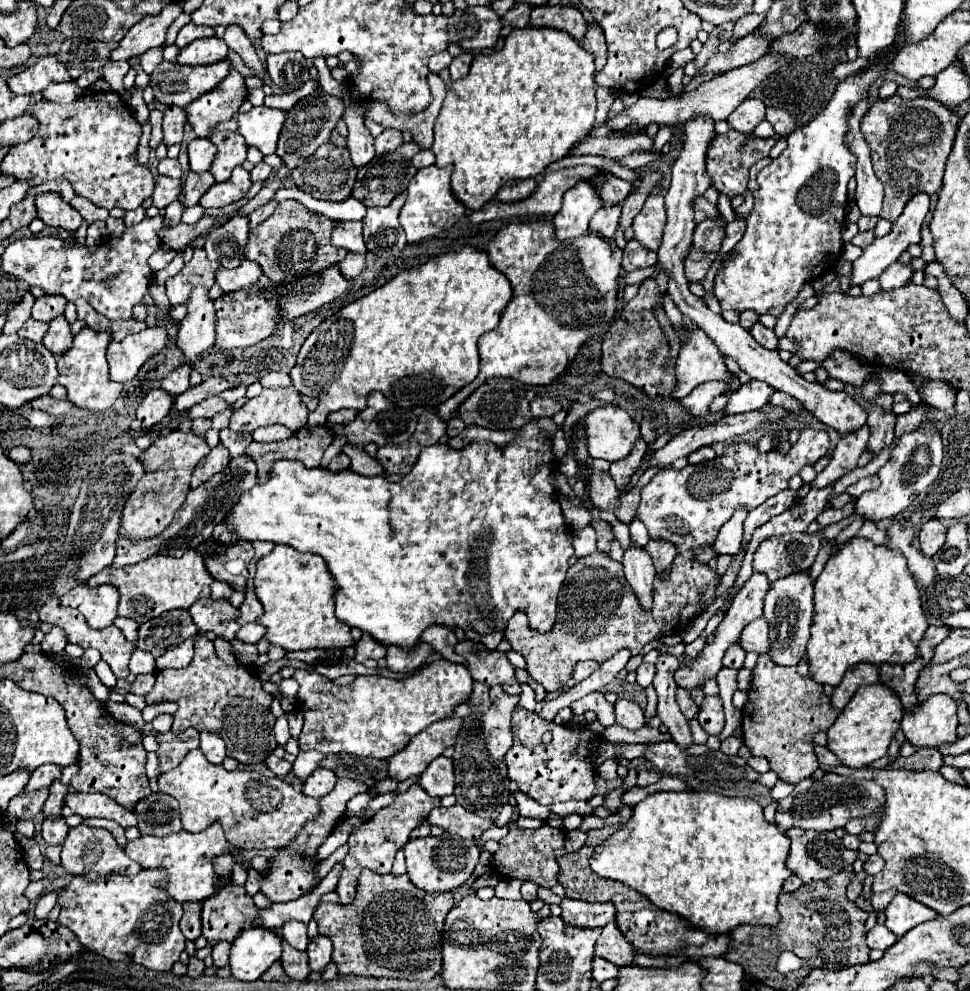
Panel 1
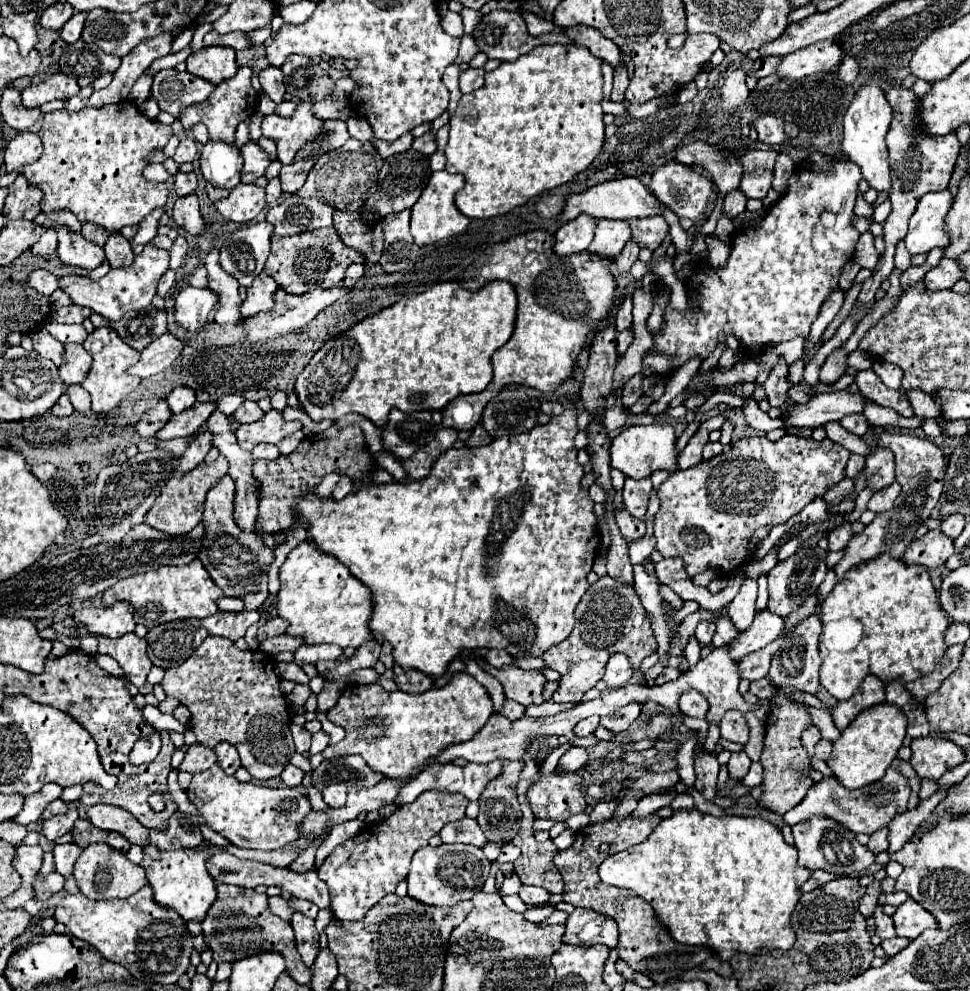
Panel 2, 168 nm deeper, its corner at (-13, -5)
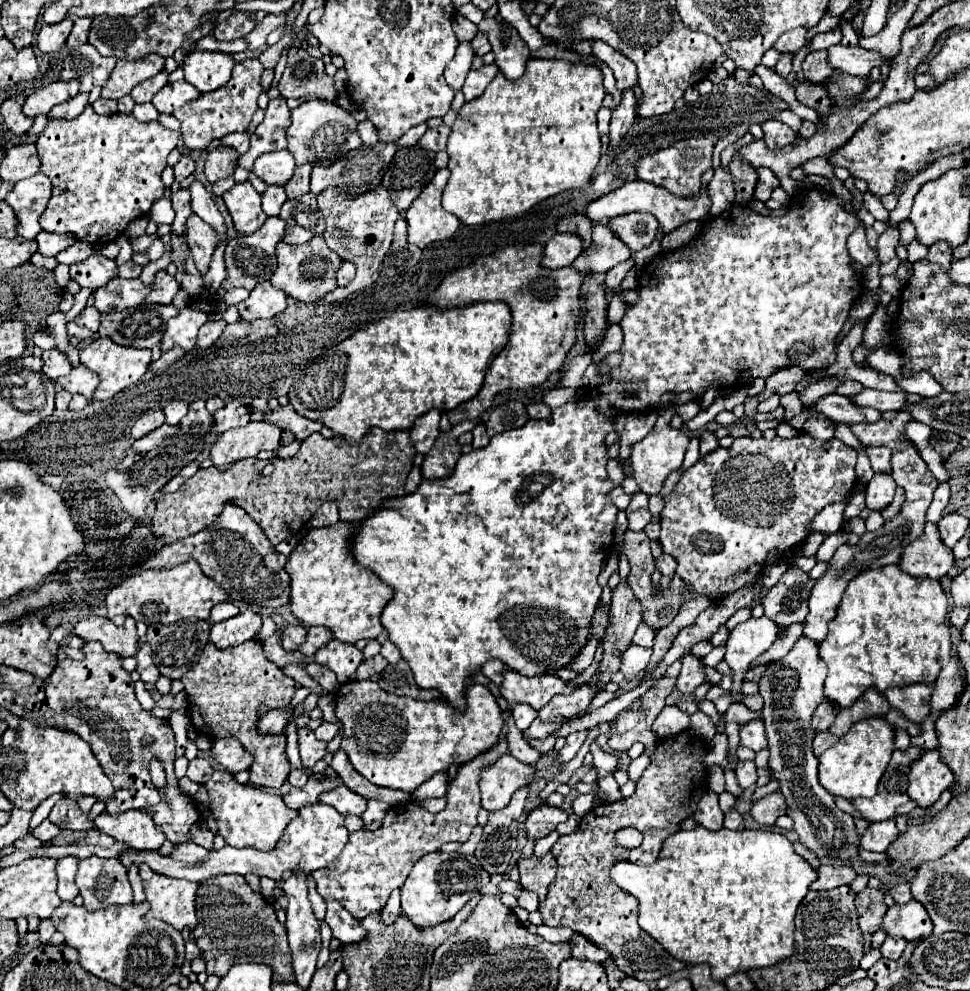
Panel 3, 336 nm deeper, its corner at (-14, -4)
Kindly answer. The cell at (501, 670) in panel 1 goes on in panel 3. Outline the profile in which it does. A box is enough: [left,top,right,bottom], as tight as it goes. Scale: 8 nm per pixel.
[500,668,572,710]

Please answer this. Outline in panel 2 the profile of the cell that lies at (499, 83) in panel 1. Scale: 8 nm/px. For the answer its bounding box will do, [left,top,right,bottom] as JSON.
[445,45,605,219]

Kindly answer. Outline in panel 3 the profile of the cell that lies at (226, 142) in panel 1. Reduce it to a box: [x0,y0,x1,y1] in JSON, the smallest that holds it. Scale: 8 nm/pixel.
[252,150,294,184]

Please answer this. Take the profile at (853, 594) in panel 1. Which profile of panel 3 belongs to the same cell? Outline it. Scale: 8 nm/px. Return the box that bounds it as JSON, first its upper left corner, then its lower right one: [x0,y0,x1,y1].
[820,564,952,708]

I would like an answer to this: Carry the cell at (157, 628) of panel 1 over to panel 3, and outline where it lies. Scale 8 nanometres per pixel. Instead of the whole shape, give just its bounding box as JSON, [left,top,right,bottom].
[146,618,210,680]

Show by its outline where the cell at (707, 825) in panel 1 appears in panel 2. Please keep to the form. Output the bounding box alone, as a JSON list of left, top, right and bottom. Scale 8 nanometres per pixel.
[599,809,811,961]

